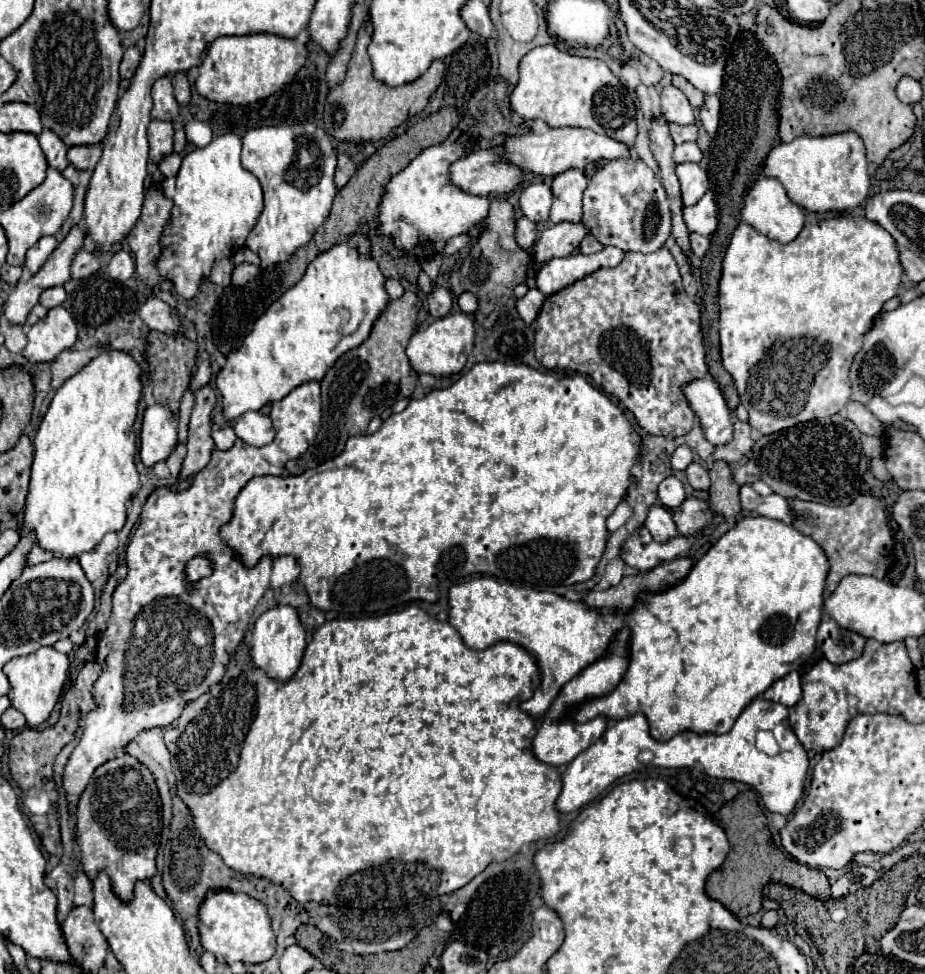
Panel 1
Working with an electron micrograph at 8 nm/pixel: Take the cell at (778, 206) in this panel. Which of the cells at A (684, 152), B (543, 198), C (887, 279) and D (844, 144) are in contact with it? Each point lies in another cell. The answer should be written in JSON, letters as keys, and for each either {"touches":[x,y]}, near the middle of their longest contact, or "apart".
{"A":"apart","B":"apart","C":{"touches":[769,237]},"D":{"touches":[786,191]}}

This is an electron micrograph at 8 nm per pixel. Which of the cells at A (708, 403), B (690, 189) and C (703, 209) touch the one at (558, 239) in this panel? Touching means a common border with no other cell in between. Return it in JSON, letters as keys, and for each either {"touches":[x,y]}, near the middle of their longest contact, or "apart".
{"A":"apart","B":"apart","C":"apart"}

